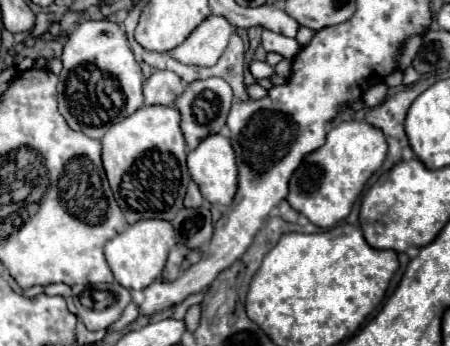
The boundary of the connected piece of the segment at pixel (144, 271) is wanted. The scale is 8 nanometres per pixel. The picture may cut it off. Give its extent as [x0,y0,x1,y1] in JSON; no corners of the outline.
[105,220,177,290]

